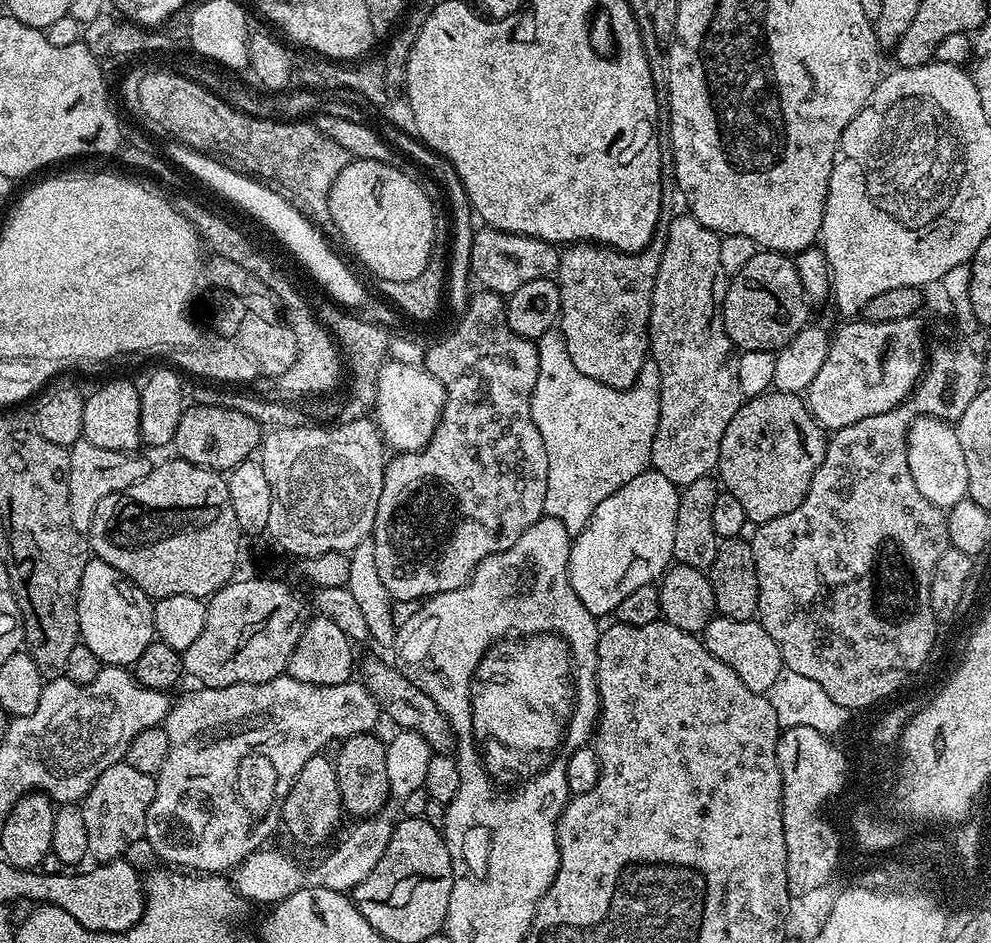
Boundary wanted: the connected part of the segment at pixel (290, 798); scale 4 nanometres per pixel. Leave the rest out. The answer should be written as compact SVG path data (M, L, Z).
M324 754L315 756L306 762L306 766L302 766L302 774L298 774L294 786L290 786L290 794L286 794L280 811L283 831L288 831L298 843L308 848L326 843L342 817L336 765L326 757Z

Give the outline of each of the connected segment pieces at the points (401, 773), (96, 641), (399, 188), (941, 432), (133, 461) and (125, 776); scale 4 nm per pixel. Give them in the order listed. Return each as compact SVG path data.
M403 730L395 734L397 736L392 741L389 739L386 744L386 782L390 782L388 795L391 798L384 804L384 809L376 816L365 817L353 823L356 825L347 832L340 844L312 868L299 868L288 855L270 850L271 848L252 852L232 874L233 887L245 901L252 900L270 906L296 893L298 889L338 890L348 894L370 876L382 860L402 816L401 805L396 805L395 800L408 800L416 791L419 793L423 789L426 770L434 755L432 747L428 745L426 738L422 738L422 734Z
M89 559L86 570L82 570L78 590L78 626L82 643L98 654L101 665L135 666L142 650L146 650L156 636L153 603L151 596L114 570L114 566Z
M353 159L342 170L342 174L338 174L338 178L334 178L334 186L330 190L328 198L330 200L330 214L335 231L340 231L340 236L346 243L352 247L352 252L376 275L380 280L389 280L390 282L410 282L414 278L418 278L422 274L422 270L426 270L428 260L433 254L436 240L436 212L432 209L432 200L424 193L424 188L412 176L407 176L404 168L396 168L394 165L386 165L382 162Z
M917 416L907 432L907 466L918 492L932 505L950 509L968 495L966 458L955 427L937 416Z
M81 439L68 449L70 458L70 522L74 522L74 530L87 534L94 522L94 510L98 510L98 502L115 492L126 490L138 482L142 482L152 473L153 461L140 456L136 452L119 452L106 450L102 446L94 446L94 442Z
M127 762L110 766L85 794L82 811L88 851L100 860L120 860L135 839L143 837L152 799L156 797L156 780L134 770Z

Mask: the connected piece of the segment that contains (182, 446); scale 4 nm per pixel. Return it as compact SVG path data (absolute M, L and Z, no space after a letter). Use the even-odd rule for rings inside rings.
M193 403L185 407L182 422L174 441L175 455L194 466L209 468L212 472L227 474L249 459L262 443L262 427L254 418L238 410L206 406Z

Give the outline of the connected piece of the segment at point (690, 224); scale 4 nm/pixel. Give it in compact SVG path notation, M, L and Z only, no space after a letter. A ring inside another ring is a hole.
M690 214L680 216L670 226L665 253L656 266L656 285L652 291L652 309L648 319L648 343L650 359L658 366L658 374L662 378L662 390L650 464L678 486L709 475L719 465L722 434L726 434L730 418L734 418L742 403L734 345L724 325L724 299L730 276L722 270L722 261L718 259L719 245L720 236L717 233L702 226L702 222Z

